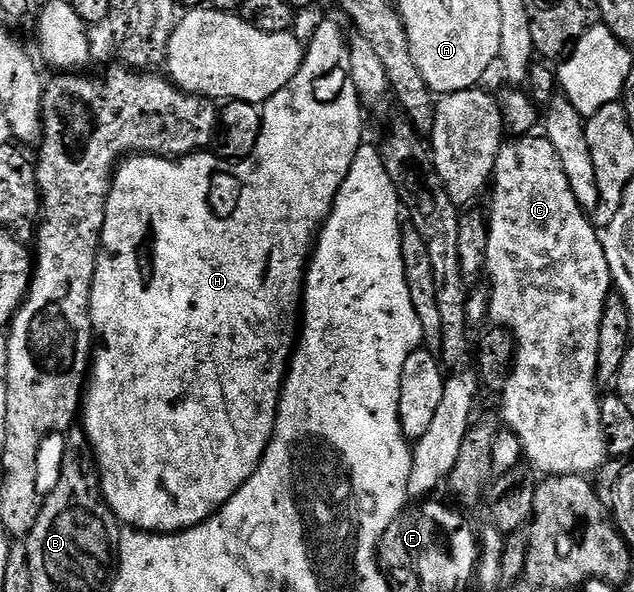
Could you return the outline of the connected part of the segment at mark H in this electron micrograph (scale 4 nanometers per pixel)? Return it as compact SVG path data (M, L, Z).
M321 23L313 40L304 48L301 67L295 77L291 77L286 87L279 89L279 93L264 103L259 145L246 159L226 161L208 150L178 157L137 153L118 166L113 185L109 188L101 248L97 251L95 277L91 285L89 316L95 346L91 352L87 386L83 391L83 430L97 458L105 503L113 511L118 524L135 531L162 535L198 527L219 511L223 504L231 501L231 497L243 489L243 485L260 465L273 436L281 385L285 381L291 348L295 343L292 334L289 336L287 332L281 331L285 327L285 314L293 302L293 306L298 302L317 233L331 213L335 197L351 169L351 161L355 161L355 153L361 148L361 111L361 97L349 75L346 32L343 33L337 23Z

